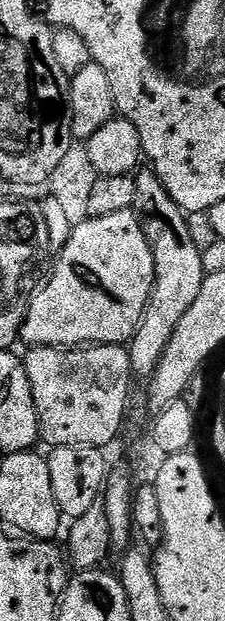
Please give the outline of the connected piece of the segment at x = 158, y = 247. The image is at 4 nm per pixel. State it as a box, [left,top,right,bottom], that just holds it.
[129,170,205,381]

